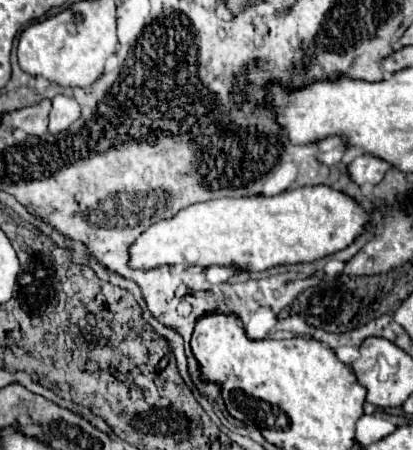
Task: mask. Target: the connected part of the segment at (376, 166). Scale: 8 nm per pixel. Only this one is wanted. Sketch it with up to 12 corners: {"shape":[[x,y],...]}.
{"shape":[[365,153],[349,165],[357,185],[377,185],[389,161]]}

